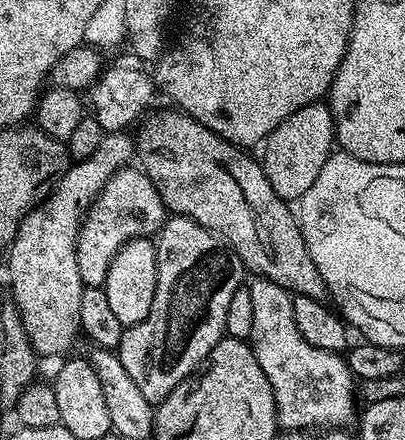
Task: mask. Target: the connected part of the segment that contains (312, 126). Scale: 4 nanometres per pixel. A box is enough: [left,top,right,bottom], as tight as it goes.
[261,102,336,202]

